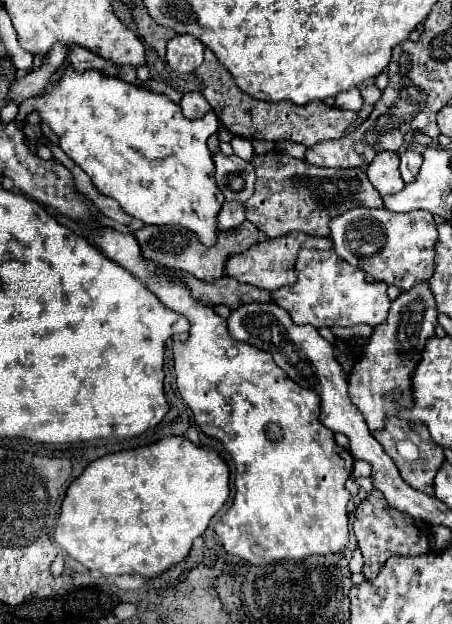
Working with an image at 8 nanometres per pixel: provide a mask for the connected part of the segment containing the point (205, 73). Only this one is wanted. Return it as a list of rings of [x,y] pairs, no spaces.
[[[210,48],[204,50],[204,62],[194,70],[196,78],[202,82],[200,90],[208,104],[212,106],[214,114],[218,116],[218,122],[234,136],[246,138],[246,140],[268,140],[268,142],[278,142],[278,140],[290,140],[298,142],[304,146],[312,146],[320,140],[328,138],[342,138],[346,128],[356,120],[358,112],[352,110],[342,110],[342,108],[332,108],[326,106],[322,100],[312,100],[304,106],[296,106],[292,102],[262,102],[248,98],[234,82],[232,74],[216,60],[214,52]]]

